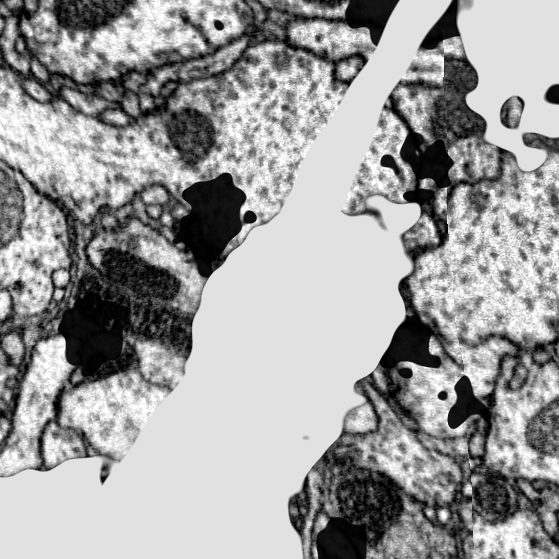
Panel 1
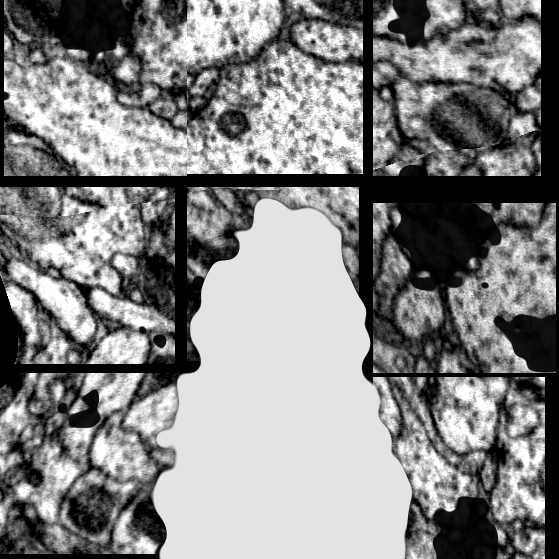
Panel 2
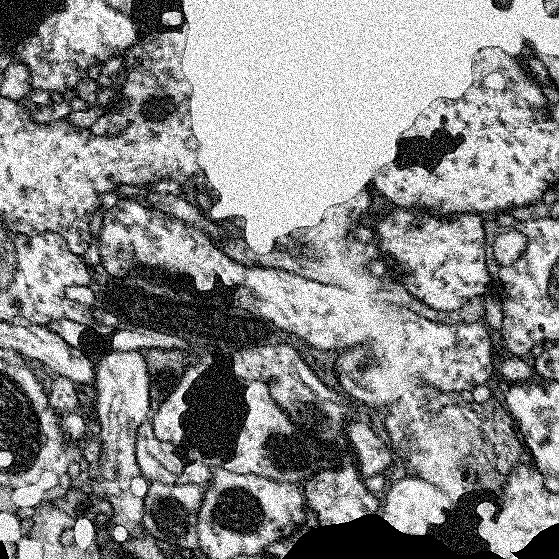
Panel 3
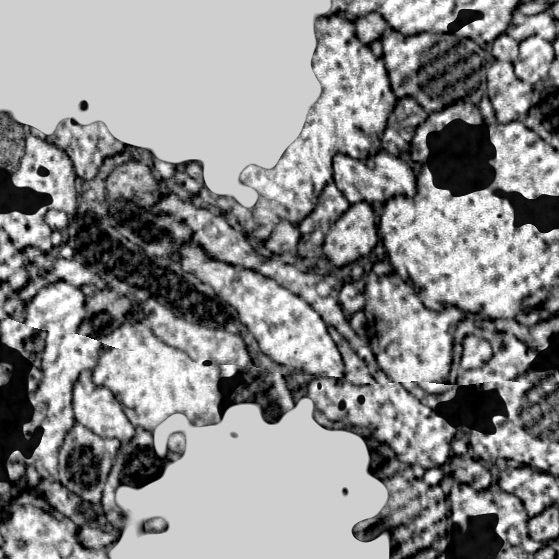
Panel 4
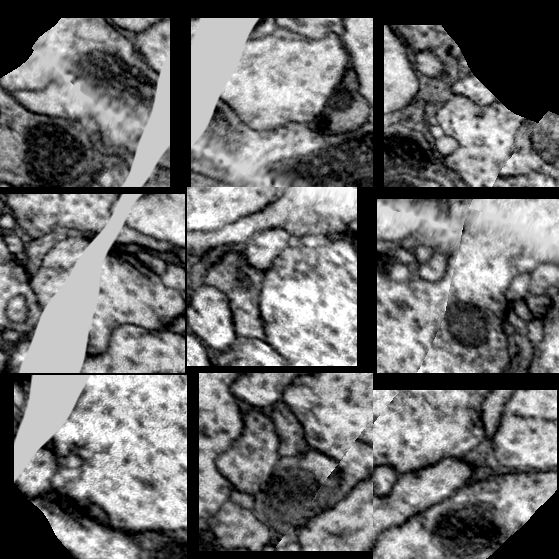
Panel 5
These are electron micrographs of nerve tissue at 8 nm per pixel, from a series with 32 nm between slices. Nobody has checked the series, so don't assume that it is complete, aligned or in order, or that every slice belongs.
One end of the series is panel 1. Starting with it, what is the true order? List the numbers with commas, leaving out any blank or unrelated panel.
1, 5, 4, 2, 3

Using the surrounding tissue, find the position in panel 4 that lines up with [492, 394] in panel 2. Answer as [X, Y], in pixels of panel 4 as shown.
[441, 325]

